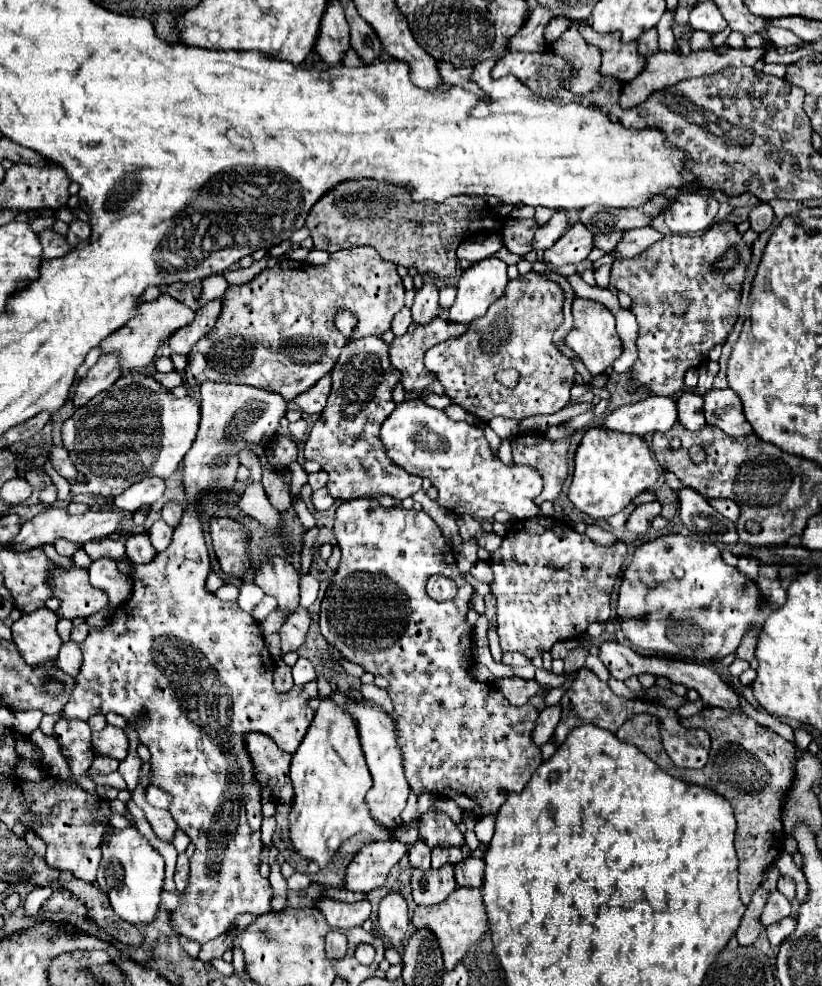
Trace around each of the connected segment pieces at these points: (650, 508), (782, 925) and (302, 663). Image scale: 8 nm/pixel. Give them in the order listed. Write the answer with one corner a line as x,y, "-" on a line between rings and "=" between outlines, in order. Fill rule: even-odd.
658,501
646,503
646,505
636,505
634,513
628,517
628,523
626,523
626,529
636,533
636,535
646,535
648,529
650,529
650,523
652,519
660,513
660,503
=
784,917
782,921
770,925
770,927
766,929
766,935
768,935
772,947
778,949
778,947
782,945
782,941
794,933
794,929
796,929
796,919
792,919
792,917
=
304,657
298,659
298,663
292,667
292,673
294,673
294,683
296,685
304,685
304,683
310,683
310,681
316,681
316,671
312,667
312,663

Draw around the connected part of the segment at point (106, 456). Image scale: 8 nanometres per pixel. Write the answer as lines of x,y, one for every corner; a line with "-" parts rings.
148,373
120,375
114,385
76,409
62,425
62,441
76,471
86,483
68,479
72,495
98,495
114,499
132,483
148,477
168,479
196,439
200,405
190,395
176,399

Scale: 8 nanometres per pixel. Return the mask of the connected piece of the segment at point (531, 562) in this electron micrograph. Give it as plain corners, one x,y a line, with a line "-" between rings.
536,515
516,521
508,529
500,549
494,551
488,561
494,571
490,589
498,599
498,637
502,651
518,651
532,659
550,651
556,641
582,637
594,621
606,623
610,619
610,593
626,555
628,547
622,541
612,547
600,547
586,535
576,533
570,525
552,521
552,517

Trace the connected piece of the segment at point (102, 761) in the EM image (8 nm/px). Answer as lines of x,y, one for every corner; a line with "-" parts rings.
96,755
90,769
88,769
88,777
96,777
96,775
108,775
114,773
118,769
118,761
116,759
108,759
104,755

